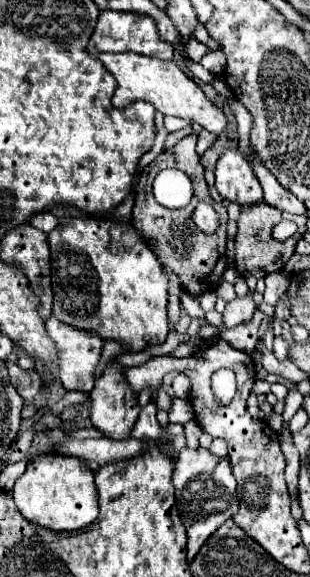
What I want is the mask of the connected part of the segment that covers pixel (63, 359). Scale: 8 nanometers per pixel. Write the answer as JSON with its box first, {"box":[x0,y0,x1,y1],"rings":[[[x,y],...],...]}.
{"box":[46,317,104,393],"rings":[[[50,317],[46,321],[46,331],[50,335],[50,339],[56,343],[58,347],[58,377],[60,383],[66,391],[84,391],[90,393],[94,387],[94,369],[100,361],[100,351],[104,341],[90,331],[76,331],[76,327],[70,325],[62,325],[60,321],[56,321],[56,317]]]}

